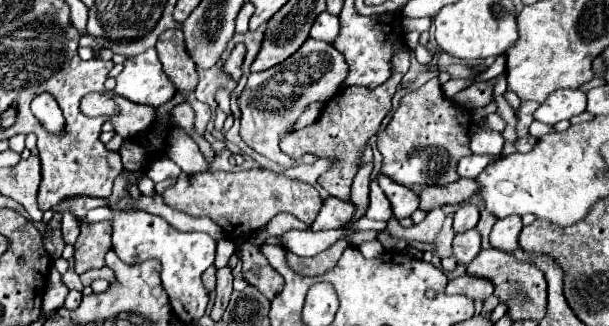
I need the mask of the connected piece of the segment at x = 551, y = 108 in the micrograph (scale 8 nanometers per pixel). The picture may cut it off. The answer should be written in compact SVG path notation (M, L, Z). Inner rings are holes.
M556 90L534 112L534 118L554 126L560 120L570 120L586 110L586 94L582 90Z

